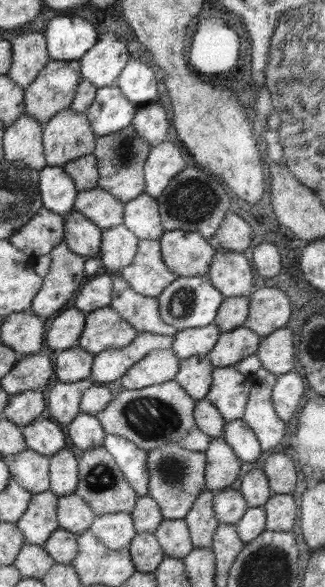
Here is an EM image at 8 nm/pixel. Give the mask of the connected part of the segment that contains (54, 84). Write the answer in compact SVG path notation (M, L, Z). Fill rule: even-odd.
M49 60L48 64L37 76L37 79L26 89L26 113L37 118L37 121L45 124L60 111L72 107L73 100L76 99L78 88L82 80L81 60Z

